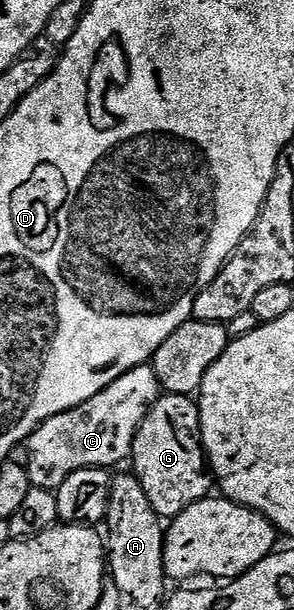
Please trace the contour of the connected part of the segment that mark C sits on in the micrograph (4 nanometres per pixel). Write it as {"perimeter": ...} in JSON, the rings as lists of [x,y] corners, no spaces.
{"perimeter":[[[147,363],[120,375],[120,379],[104,387],[100,395],[92,395],[92,399],[80,403],[80,407],[52,415],[28,442],[32,455],[29,468],[31,486],[57,491],[60,483],[78,469],[110,469],[121,461],[129,462],[138,428],[159,396],[156,371],[153,364]]]}

